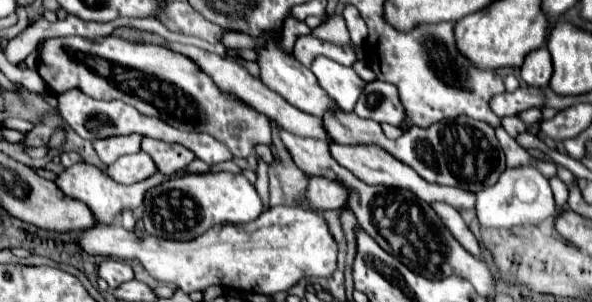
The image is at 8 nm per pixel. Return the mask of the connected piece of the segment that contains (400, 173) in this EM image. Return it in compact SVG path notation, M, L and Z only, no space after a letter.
M331 143L329 153L339 165L349 169L355 177L359 177L367 185L403 187L403 189L413 191L417 197L421 197L427 203L445 201L445 203L449 203L453 207L463 207L463 209L473 209L475 207L475 195L473 193L463 191L459 187L443 187L443 185L431 185L429 181L423 181L409 165L405 165L399 159L391 157L391 153L387 153L385 149L379 149L379 145L337 145L337 143Z

